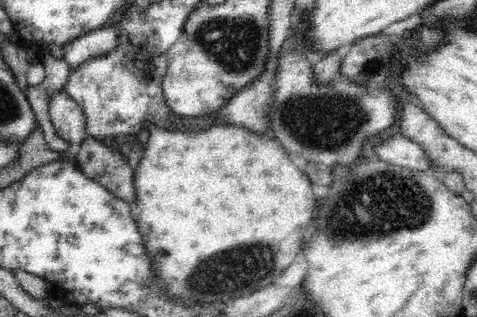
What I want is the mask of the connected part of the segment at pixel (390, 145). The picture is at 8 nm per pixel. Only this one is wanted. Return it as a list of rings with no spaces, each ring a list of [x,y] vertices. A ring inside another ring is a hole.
[[[400,134],[380,141],[374,147],[374,153],[386,163],[405,167],[412,171],[430,172],[433,166],[429,155],[417,143]]]

